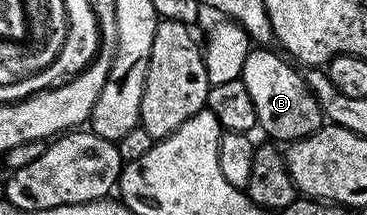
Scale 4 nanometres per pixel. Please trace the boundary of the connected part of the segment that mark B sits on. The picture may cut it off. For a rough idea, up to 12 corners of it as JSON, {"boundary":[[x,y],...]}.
{"boundary":[[252,48],[241,80],[258,128],[297,142],[325,118],[304,74]]}

